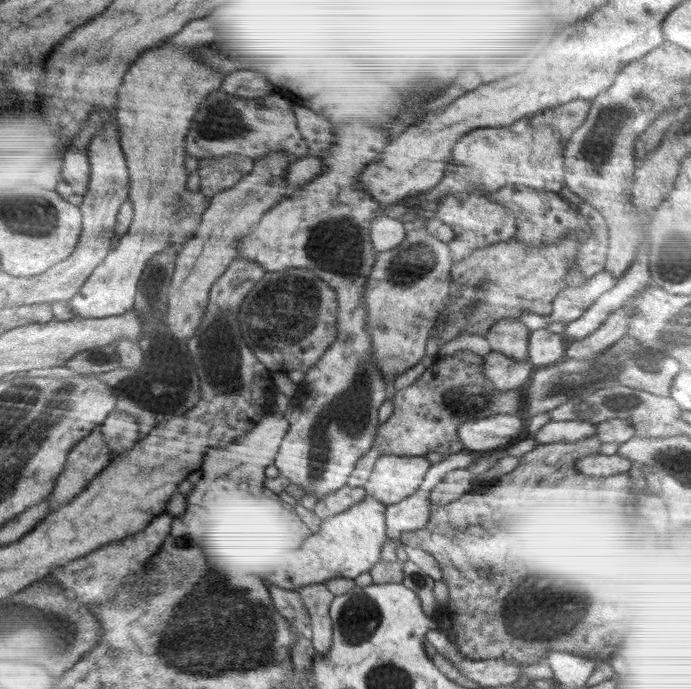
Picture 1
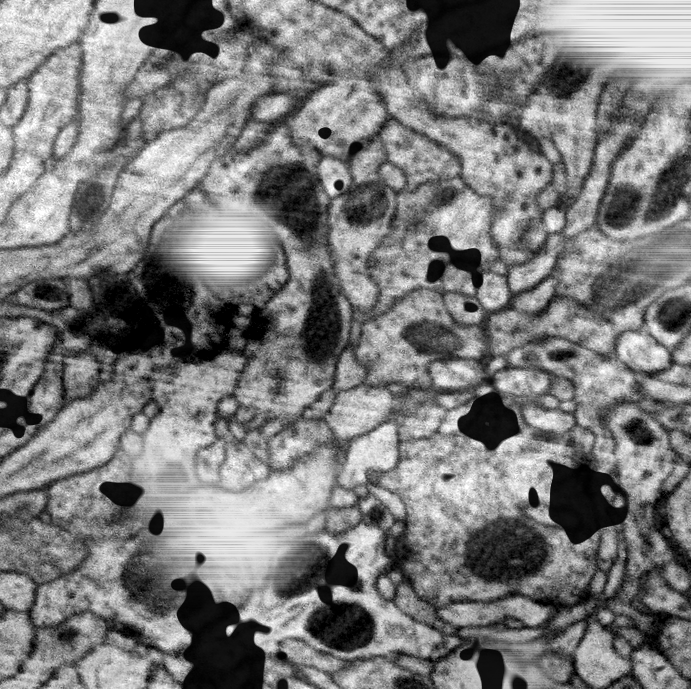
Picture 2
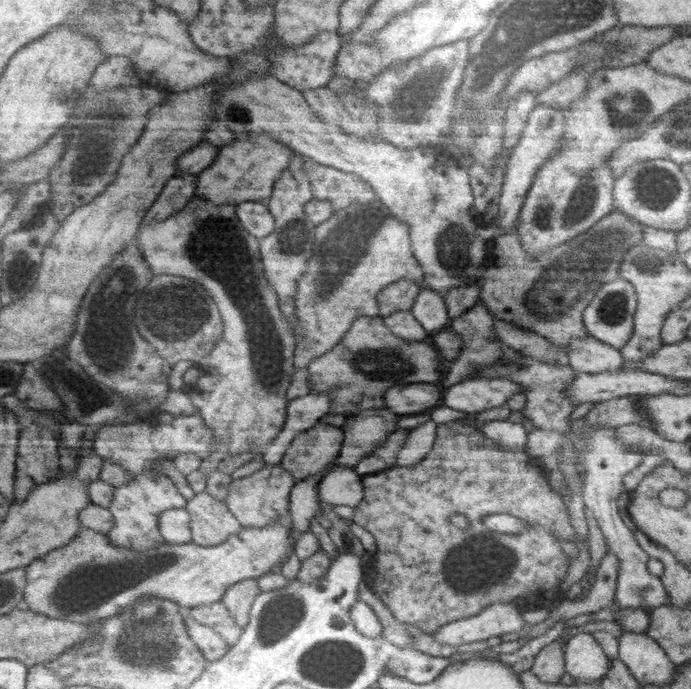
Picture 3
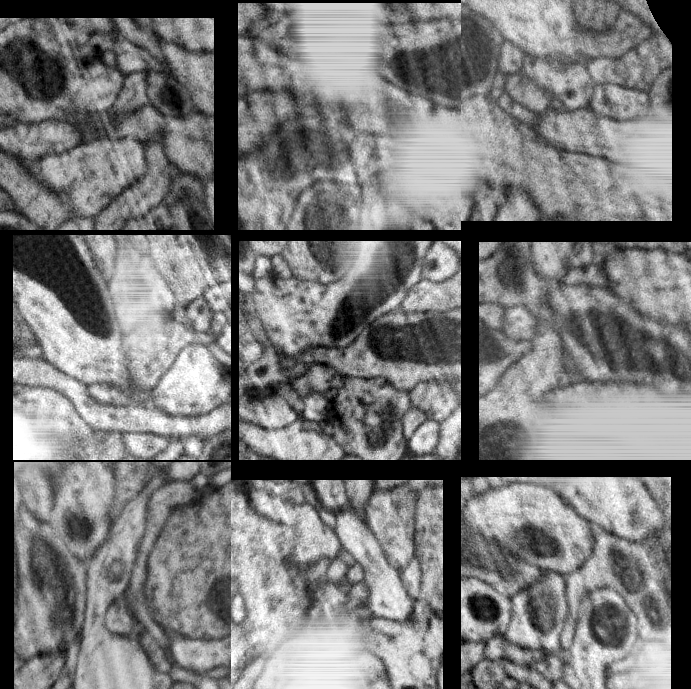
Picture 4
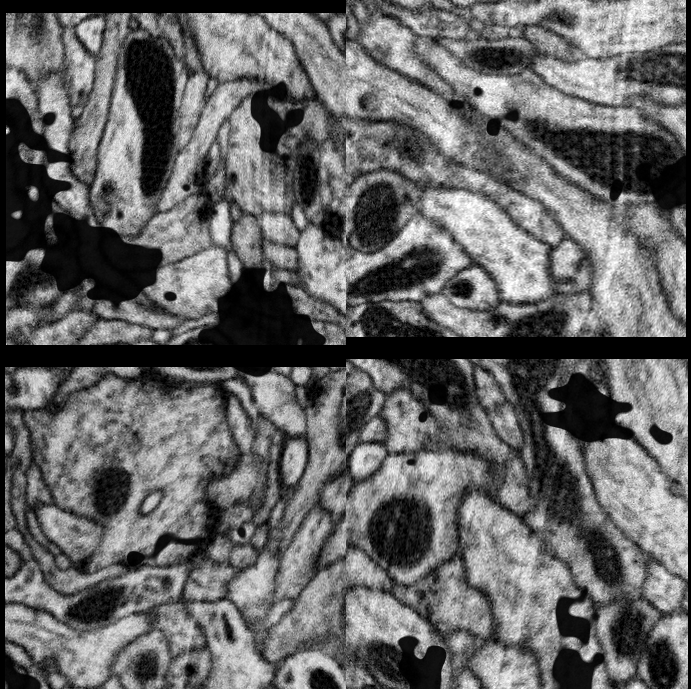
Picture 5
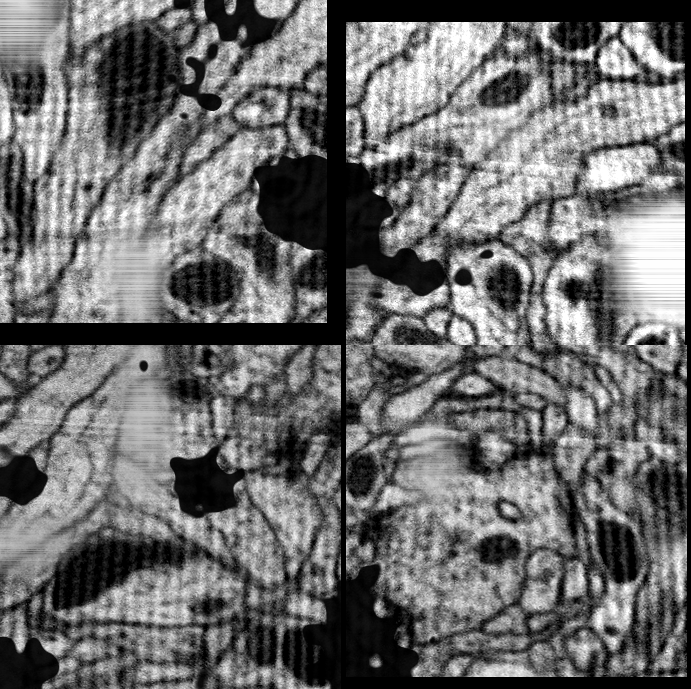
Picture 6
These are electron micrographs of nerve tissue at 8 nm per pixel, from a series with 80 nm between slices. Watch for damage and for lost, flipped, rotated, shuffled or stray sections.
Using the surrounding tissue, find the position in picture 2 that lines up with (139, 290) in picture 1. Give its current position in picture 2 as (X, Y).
(73, 220)

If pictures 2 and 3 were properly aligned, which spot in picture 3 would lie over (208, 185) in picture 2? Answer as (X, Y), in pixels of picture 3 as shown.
(133, 248)

